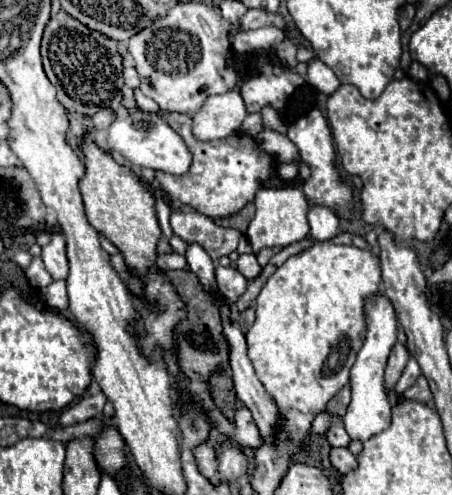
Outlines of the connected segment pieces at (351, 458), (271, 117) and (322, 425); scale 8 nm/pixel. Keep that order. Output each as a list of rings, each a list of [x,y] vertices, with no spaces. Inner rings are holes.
[[[332,448],[330,450],[330,462],[340,474],[346,474],[352,468],[356,468],[356,456],[350,454],[348,448]]]
[[[264,108],[260,114],[262,114],[262,122],[264,122],[264,126],[266,126],[268,130],[286,134],[286,124],[282,122],[282,118],[278,116],[276,110],[272,110],[272,108]]]
[[[324,411],[318,414],[311,425],[310,432],[313,434],[322,435],[331,425],[331,415]]]

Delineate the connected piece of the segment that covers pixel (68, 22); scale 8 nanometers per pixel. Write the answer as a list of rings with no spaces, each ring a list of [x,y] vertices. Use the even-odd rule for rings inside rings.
[[[64,10],[54,14],[44,28],[42,60],[48,80],[58,90],[58,102],[66,110],[94,116],[100,108],[112,108],[116,112],[122,106],[124,58],[120,44],[102,32],[92,32]]]

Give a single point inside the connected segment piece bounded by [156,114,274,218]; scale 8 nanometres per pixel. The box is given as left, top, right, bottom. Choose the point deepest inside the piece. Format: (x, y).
(225, 174)

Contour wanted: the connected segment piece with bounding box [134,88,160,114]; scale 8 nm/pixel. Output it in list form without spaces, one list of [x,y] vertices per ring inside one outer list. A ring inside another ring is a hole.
[[[138,88],[134,90],[134,96],[136,96],[136,104],[138,104],[138,108],[142,110],[142,112],[160,112],[160,108],[158,108],[158,104],[154,102],[154,100],[150,100],[150,98],[146,98]]]

